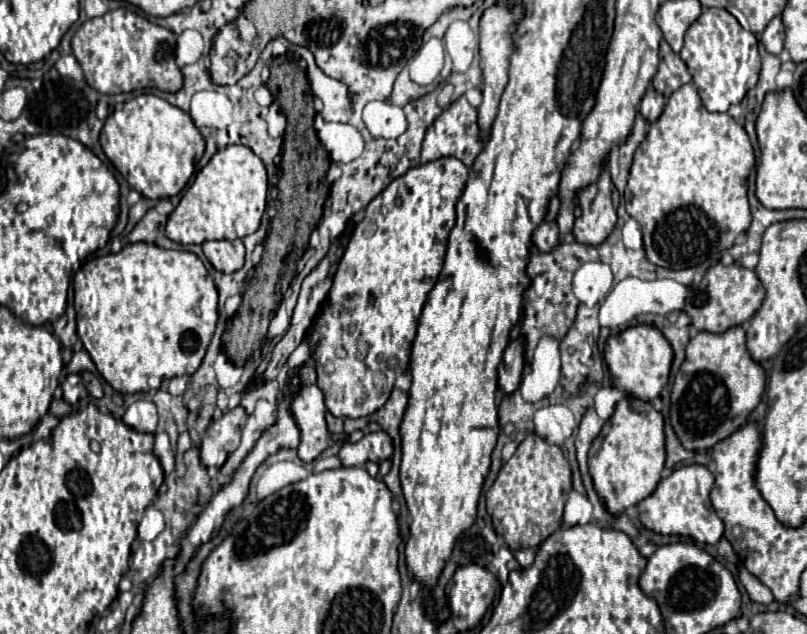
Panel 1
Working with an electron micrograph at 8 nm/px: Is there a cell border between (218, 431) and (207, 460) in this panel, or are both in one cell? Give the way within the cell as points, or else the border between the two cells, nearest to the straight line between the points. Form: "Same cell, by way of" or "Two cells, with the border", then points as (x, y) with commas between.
Same cell, by way of (216, 445)

